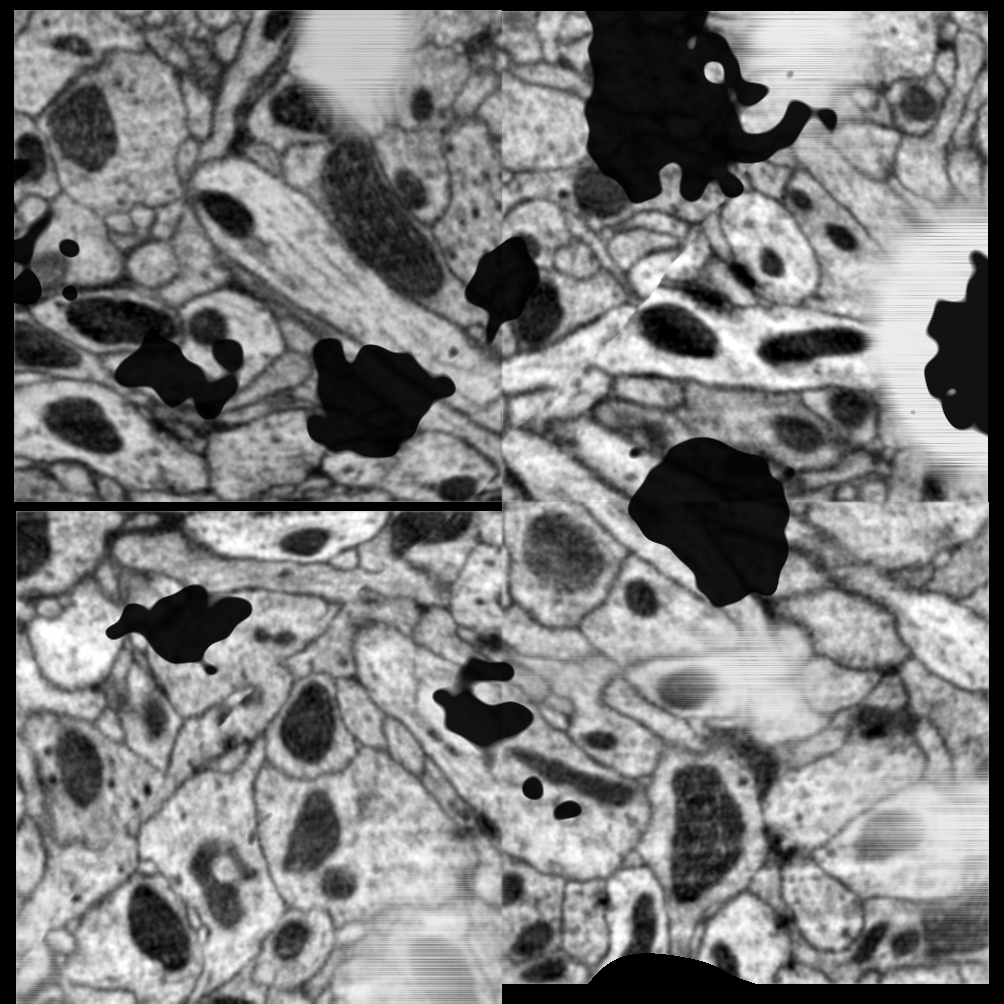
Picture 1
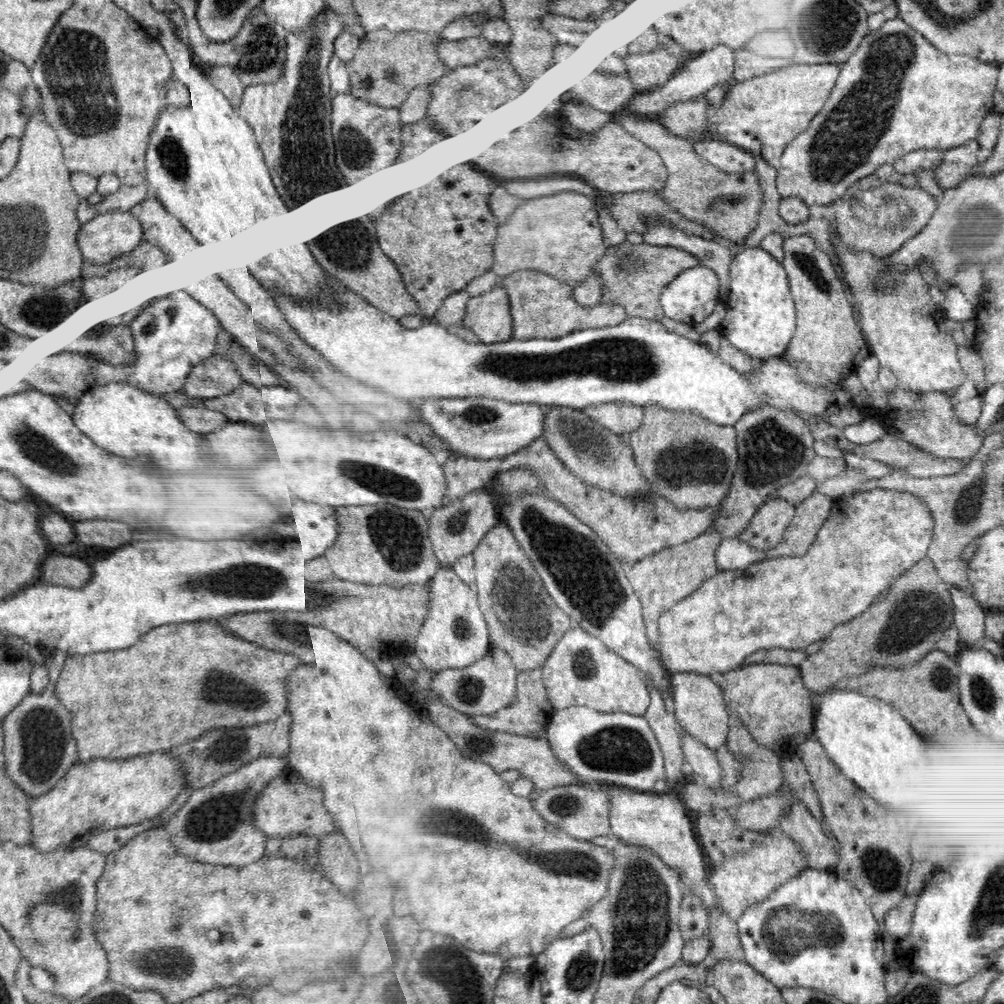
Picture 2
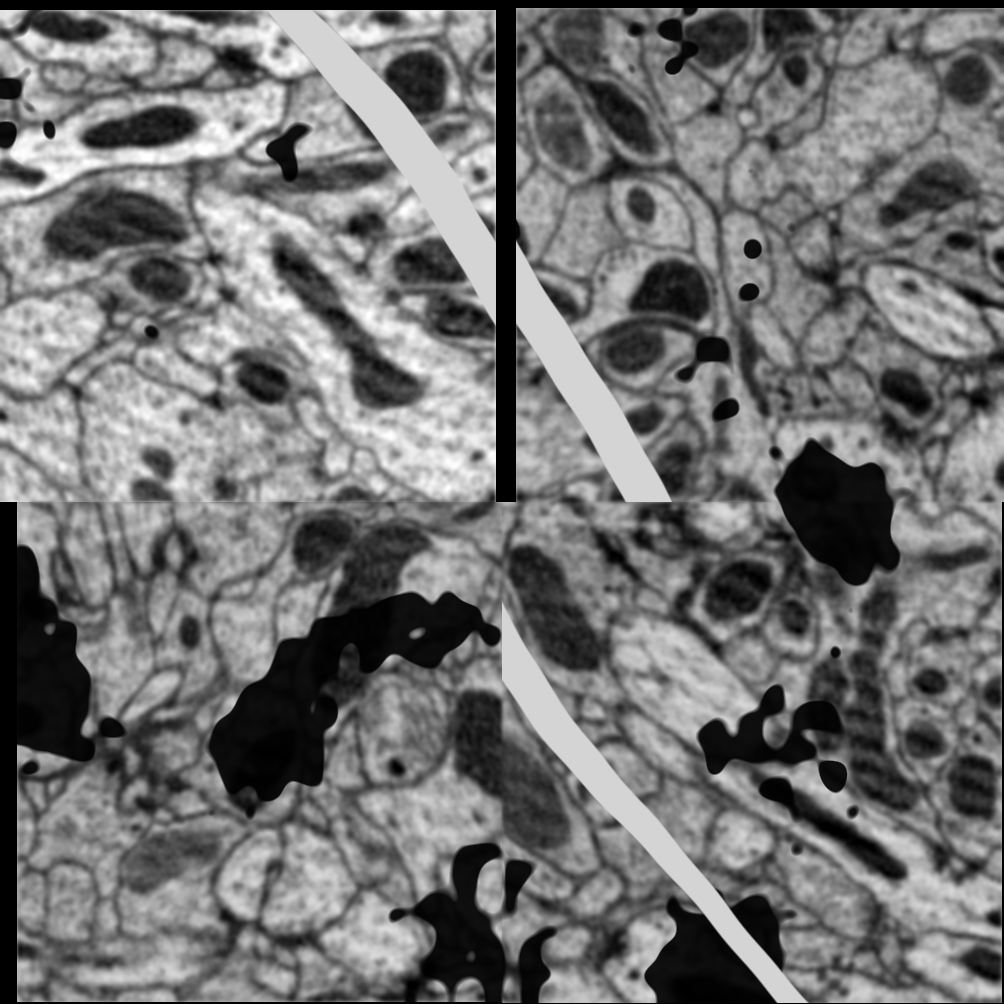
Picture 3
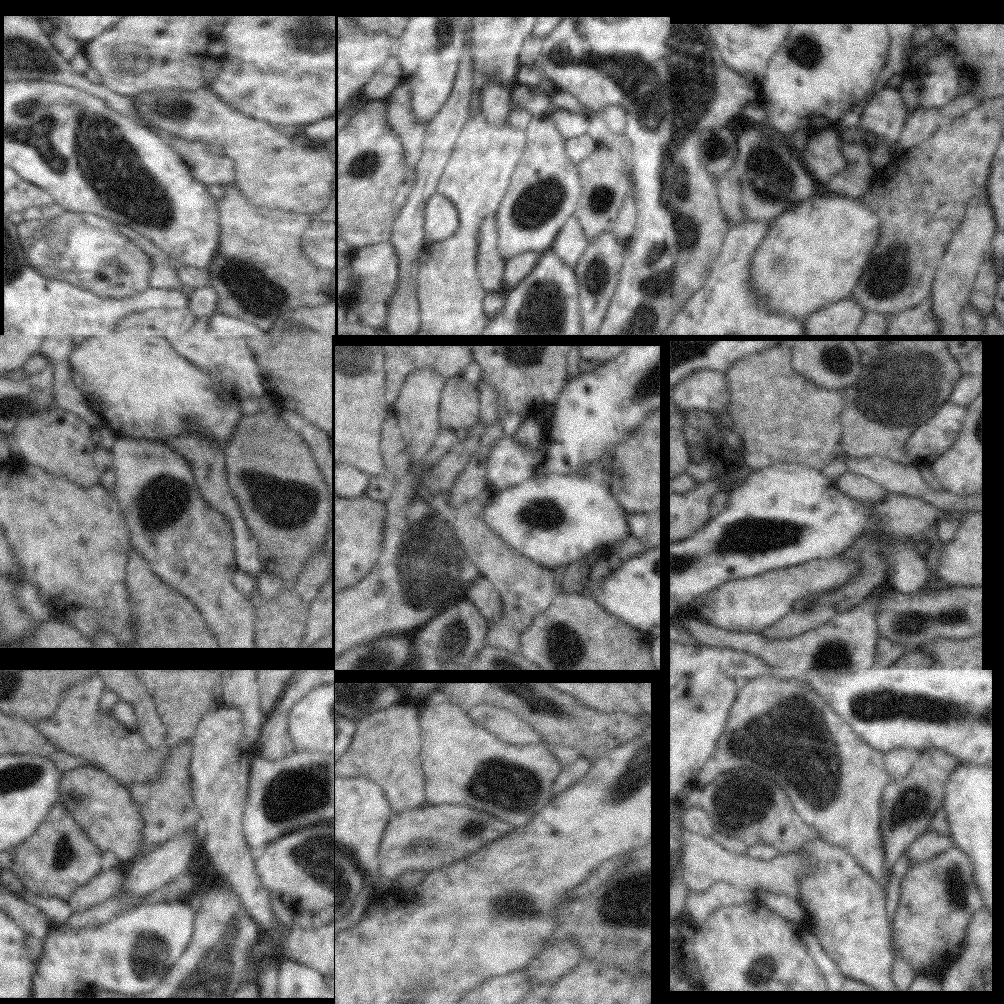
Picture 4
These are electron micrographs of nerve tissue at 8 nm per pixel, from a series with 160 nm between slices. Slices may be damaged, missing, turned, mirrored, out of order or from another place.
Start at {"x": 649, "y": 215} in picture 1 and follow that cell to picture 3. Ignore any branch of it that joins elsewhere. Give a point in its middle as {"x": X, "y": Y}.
{"x": 188, "y": 803}

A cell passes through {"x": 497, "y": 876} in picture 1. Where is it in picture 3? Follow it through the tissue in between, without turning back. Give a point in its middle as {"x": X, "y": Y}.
{"x": 337, "y": 455}

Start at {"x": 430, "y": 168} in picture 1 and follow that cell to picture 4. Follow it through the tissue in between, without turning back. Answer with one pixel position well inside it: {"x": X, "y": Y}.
{"x": 598, "y": 270}

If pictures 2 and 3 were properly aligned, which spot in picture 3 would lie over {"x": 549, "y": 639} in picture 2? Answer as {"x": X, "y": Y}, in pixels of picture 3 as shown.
{"x": 596, "y": 177}

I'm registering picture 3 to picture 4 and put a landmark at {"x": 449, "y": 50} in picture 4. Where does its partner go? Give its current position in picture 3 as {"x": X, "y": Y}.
{"x": 132, "y": 525}

